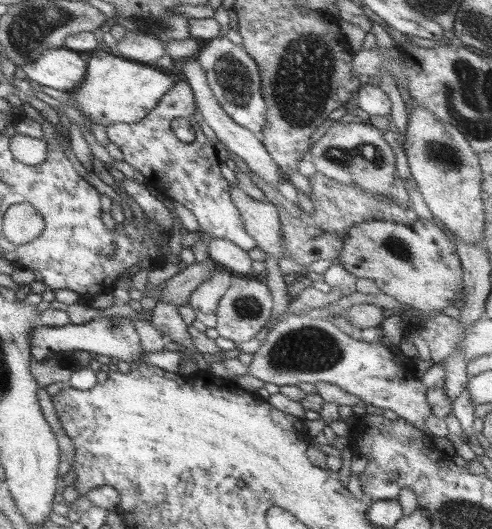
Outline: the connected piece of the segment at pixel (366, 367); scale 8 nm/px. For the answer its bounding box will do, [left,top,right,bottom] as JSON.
[248,315,432,427]

